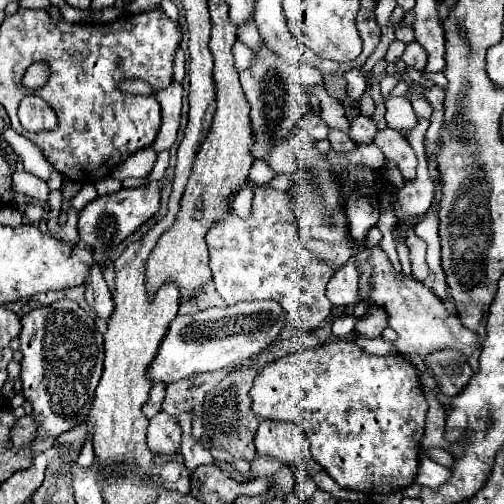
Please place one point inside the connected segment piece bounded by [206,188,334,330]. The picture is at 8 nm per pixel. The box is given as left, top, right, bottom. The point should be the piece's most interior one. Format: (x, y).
(261, 258)

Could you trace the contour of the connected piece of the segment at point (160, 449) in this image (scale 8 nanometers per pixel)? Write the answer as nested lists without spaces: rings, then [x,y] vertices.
[[[158,412],[150,418],[148,426],[148,446],[152,452],[158,454],[174,454],[180,446],[182,430],[178,426],[178,420],[168,416],[166,412]]]

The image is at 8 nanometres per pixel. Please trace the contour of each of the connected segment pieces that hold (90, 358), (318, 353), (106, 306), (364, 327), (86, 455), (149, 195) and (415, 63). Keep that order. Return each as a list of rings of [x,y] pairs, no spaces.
[[[58,300],[50,306],[30,310],[22,316],[20,352],[24,354],[20,366],[22,394],[32,404],[32,418],[36,420],[34,454],[48,450],[58,434],[82,424],[94,402],[94,390],[102,376],[104,346],[102,334],[92,316],[72,300]]]
[[[330,340],[314,350],[288,354],[262,368],[250,388],[252,412],[260,420],[294,422],[310,438],[314,460],[346,490],[390,494],[408,488],[416,478],[420,440],[428,404],[416,368],[400,354],[370,356],[352,340]]]
[[[92,264],[90,272],[88,272],[88,278],[84,282],[84,298],[86,298],[86,304],[102,320],[110,318],[110,312],[114,310],[114,302],[112,302],[112,294],[110,294],[110,290],[102,278],[98,264]]]
[[[370,308],[360,320],[354,324],[354,332],[364,338],[378,338],[386,328],[386,314],[380,308]]]
[[[88,422],[88,440],[84,444],[86,448],[82,448],[80,452],[80,458],[76,460],[80,464],[80,468],[90,468],[92,462],[94,462],[94,450],[92,450],[92,424]]]
[[[150,182],[140,188],[122,188],[116,194],[98,196],[94,202],[86,204],[80,210],[80,218],[78,218],[80,242],[92,246],[94,250],[108,252],[114,246],[118,246],[122,240],[126,240],[130,234],[134,234],[144,222],[156,216],[158,210],[160,210],[160,184],[158,182]]]
[[[410,42],[406,44],[406,52],[404,52],[404,64],[408,68],[414,68],[418,72],[424,72],[426,68],[426,60],[428,60],[428,54],[426,50],[418,44],[418,42]]]

